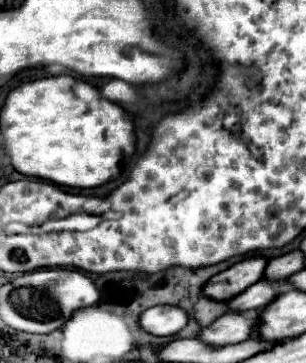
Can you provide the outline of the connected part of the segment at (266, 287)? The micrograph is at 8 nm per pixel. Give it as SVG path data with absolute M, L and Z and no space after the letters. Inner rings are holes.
M259 280L257 284L249 286L241 294L237 294L235 298L227 300L225 304L227 304L229 312L247 312L253 308L263 308L267 302L271 302L281 292L281 288L285 284L287 284L285 280L281 284L271 284L267 280Z

